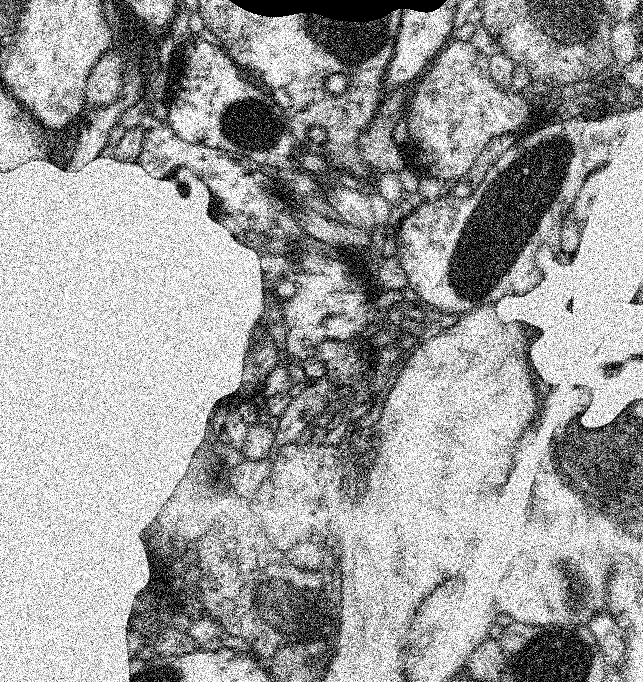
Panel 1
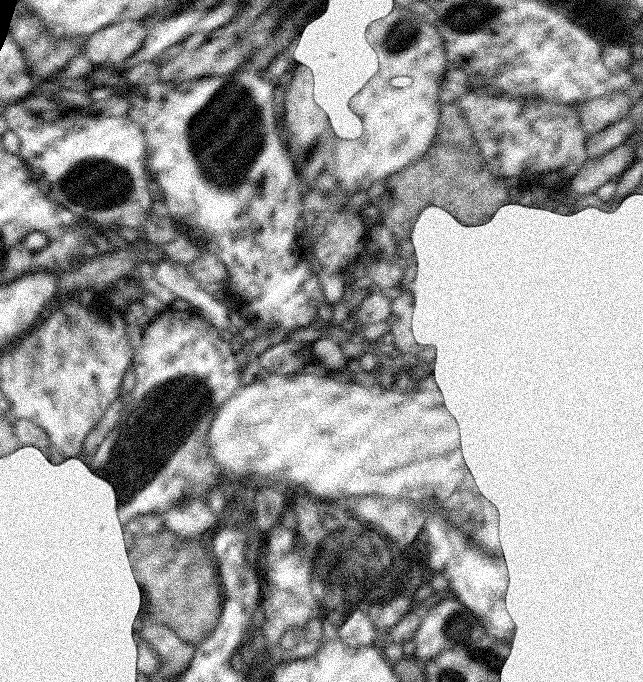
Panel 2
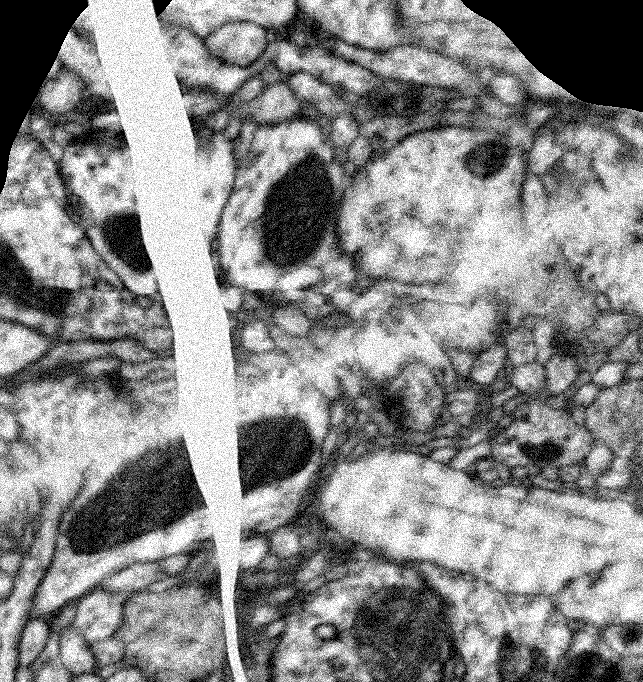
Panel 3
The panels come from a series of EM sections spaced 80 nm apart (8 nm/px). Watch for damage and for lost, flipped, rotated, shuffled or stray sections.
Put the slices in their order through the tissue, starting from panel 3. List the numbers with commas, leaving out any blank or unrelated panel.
3, 1, 2

